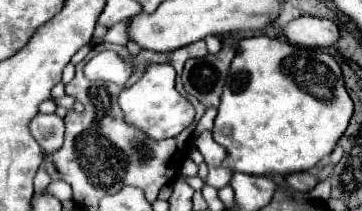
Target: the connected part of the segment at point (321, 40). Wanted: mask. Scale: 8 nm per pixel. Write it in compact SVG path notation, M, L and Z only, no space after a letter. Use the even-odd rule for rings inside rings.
M301 16L283 26L283 34L291 44L301 46L333 46L339 40L339 28L327 18Z

